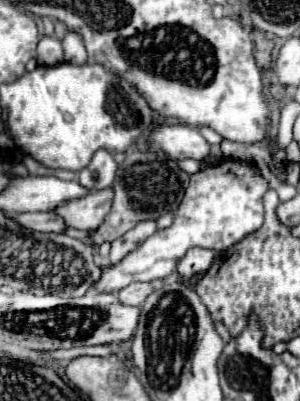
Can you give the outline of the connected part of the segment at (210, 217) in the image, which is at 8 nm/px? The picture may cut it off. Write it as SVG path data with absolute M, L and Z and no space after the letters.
M221 161L221 165L205 167L203 171L191 175L185 199L177 209L177 217L171 227L157 231L143 245L131 251L115 265L101 267L101 277L93 283L99 293L121 291L135 281L155 281L163 279L175 271L177 261L187 253L189 247L207 247L225 251L249 233L263 225L263 193L269 189L267 181L261 177L259 169L243 161Z

